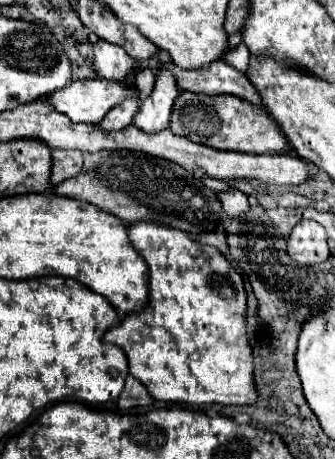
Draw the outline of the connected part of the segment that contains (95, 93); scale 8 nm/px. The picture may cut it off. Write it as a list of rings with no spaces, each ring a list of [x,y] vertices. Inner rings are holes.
[[[78,80],[70,86],[64,86],[62,90],[56,90],[50,94],[50,106],[54,106],[58,112],[66,114],[72,122],[84,122],[84,124],[98,124],[114,106],[120,106],[126,98],[140,96],[140,90],[134,82],[114,82],[114,80]]]

